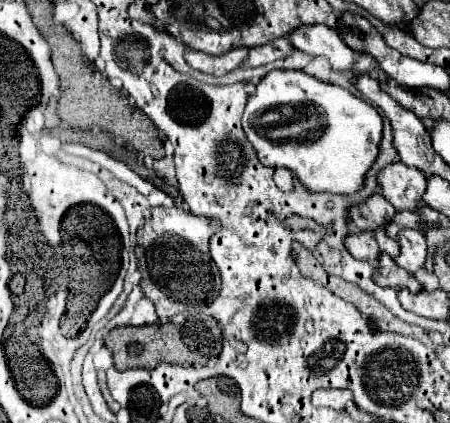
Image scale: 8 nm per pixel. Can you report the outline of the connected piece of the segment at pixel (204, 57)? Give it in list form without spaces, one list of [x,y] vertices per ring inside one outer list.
[[[187,48],[185,56],[187,56],[187,62],[191,64],[193,70],[213,74],[213,76],[225,76],[225,74],[233,72],[235,68],[243,66],[243,62],[249,56],[249,48],[235,48],[235,50],[221,54],[221,56],[211,56],[211,54],[203,54],[203,52]]]

